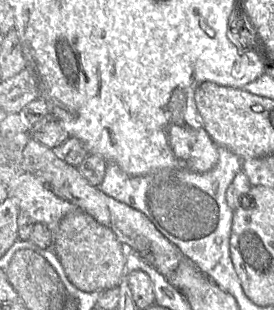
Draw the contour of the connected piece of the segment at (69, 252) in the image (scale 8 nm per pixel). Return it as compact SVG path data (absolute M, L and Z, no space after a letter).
M81 209L66 215L58 223L53 235L53 250L68 279L82 291L105 291L119 286L126 277L125 246L110 228Z

